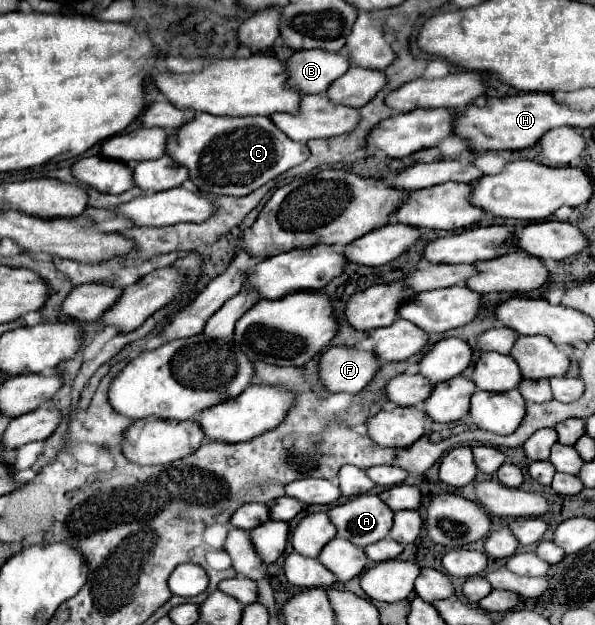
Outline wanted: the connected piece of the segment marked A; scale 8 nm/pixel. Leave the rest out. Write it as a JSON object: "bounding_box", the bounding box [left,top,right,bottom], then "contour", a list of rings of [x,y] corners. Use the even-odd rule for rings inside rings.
{"bounding_box":[329,494,393,548],"contour":[[[375,494],[355,496],[355,498],[347,500],[345,504],[333,506],[329,510],[329,518],[337,526],[337,538],[345,538],[361,548],[387,538],[391,532],[391,526],[393,526],[393,510],[389,510],[389,506],[385,506],[383,500]]]}

